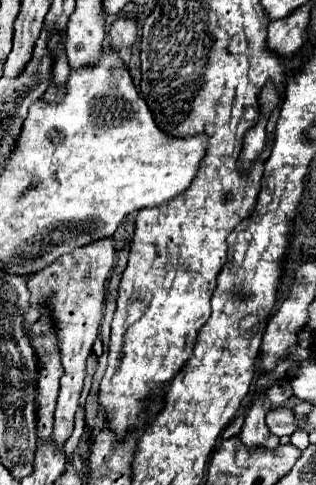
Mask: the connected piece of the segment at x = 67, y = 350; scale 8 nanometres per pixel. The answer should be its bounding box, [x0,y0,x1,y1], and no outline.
[24,236,118,444]

